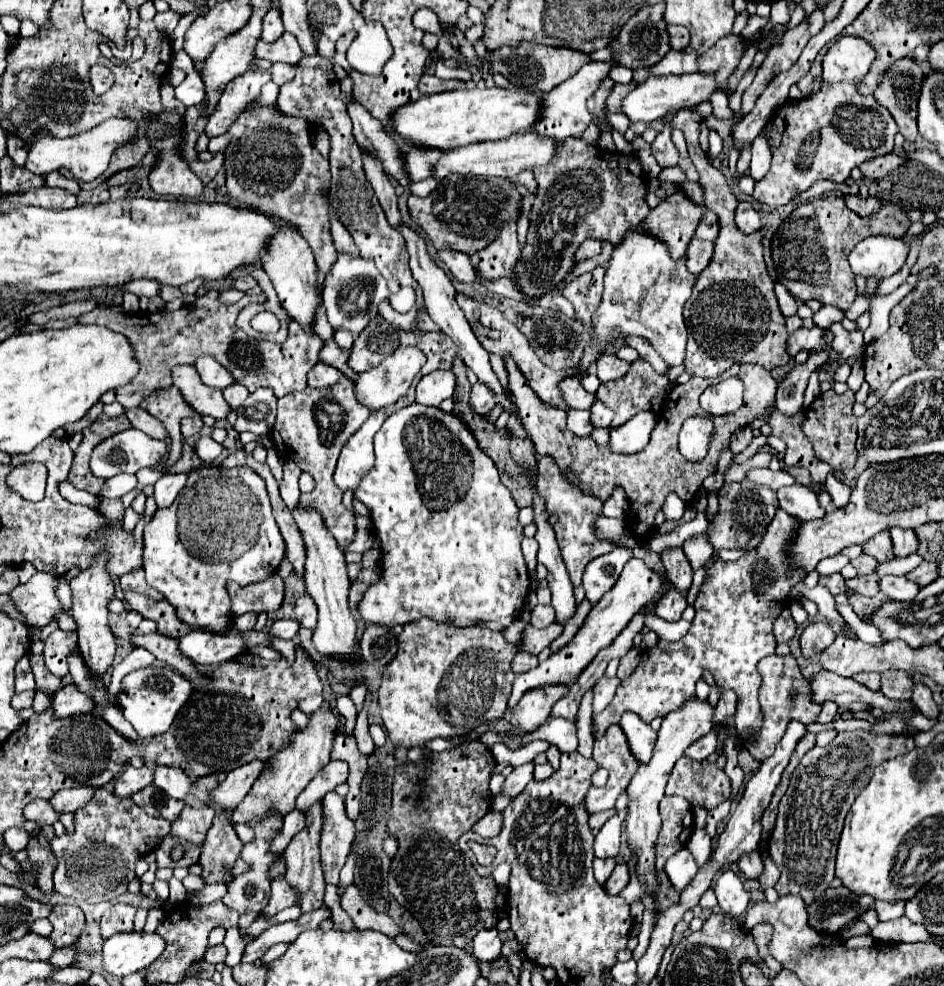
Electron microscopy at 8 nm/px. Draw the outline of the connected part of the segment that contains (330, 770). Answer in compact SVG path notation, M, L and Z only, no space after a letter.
M331 760L315 776L315 780L311 780L311 786L307 786L307 790L303 790L303 794L297 798L297 808L301 812L307 810L307 806L311 806L311 802L315 802L315 798L323 798L327 792L335 790L339 784L343 784L347 780L347 776L349 776L347 762Z

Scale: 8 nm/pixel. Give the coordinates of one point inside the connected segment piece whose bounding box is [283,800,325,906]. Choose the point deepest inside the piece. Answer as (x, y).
(304, 872)

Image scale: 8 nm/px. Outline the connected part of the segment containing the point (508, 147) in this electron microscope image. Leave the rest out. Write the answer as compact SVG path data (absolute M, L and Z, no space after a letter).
M513 134L511 138L499 140L499 142L479 142L465 148L447 150L435 164L433 164L433 176L443 180L449 174L473 174L473 176L497 176L497 178L513 178L525 168L535 166L547 166L555 154L555 144L549 138L535 138L535 134Z

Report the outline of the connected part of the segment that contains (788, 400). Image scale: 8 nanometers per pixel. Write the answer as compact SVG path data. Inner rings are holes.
M827 346L827 350L823 354L819 354L819 358L807 358L805 364L795 364L787 372L787 380L783 380L781 386L777 388L777 410L781 414L795 416L803 410L803 392L807 386L807 378L815 370L815 366L819 366L827 360L829 350L831 350L831 346Z

